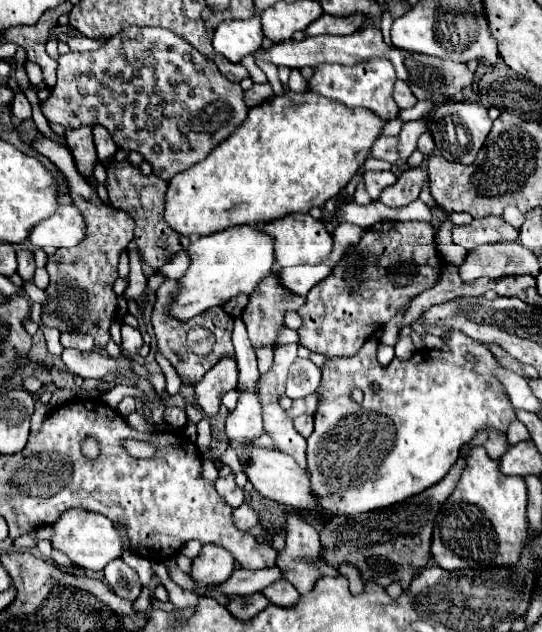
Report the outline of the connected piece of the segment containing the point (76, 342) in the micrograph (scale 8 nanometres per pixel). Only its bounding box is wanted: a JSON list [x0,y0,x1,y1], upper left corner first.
[61,332,93,352]

